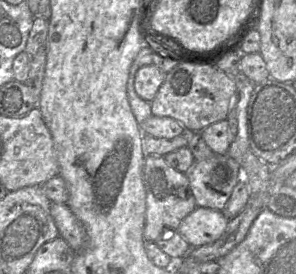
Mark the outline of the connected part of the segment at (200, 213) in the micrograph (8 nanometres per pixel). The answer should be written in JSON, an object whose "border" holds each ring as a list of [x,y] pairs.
{"border":[[[197,206],[174,231],[192,248],[197,248],[217,241],[225,232],[228,222],[222,211]]]}

